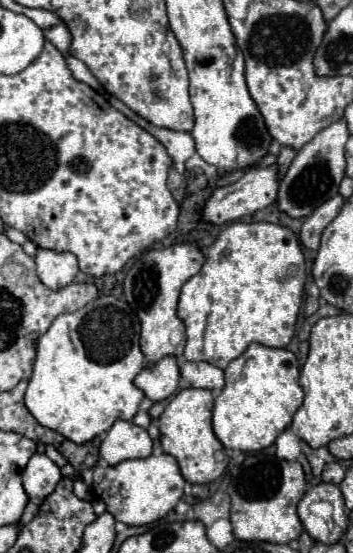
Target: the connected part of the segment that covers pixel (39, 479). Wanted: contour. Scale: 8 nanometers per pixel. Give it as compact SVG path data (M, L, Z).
M35 453L23 471L23 485L29 497L49 497L59 479L59 467L45 453Z

